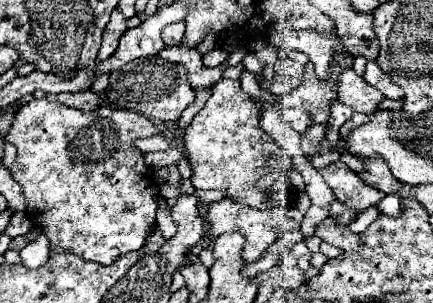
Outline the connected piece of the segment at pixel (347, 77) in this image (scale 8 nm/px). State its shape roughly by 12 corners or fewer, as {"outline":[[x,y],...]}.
{"outline":[[354,70],[338,76],[338,102],[354,112],[372,114],[380,90]]}

